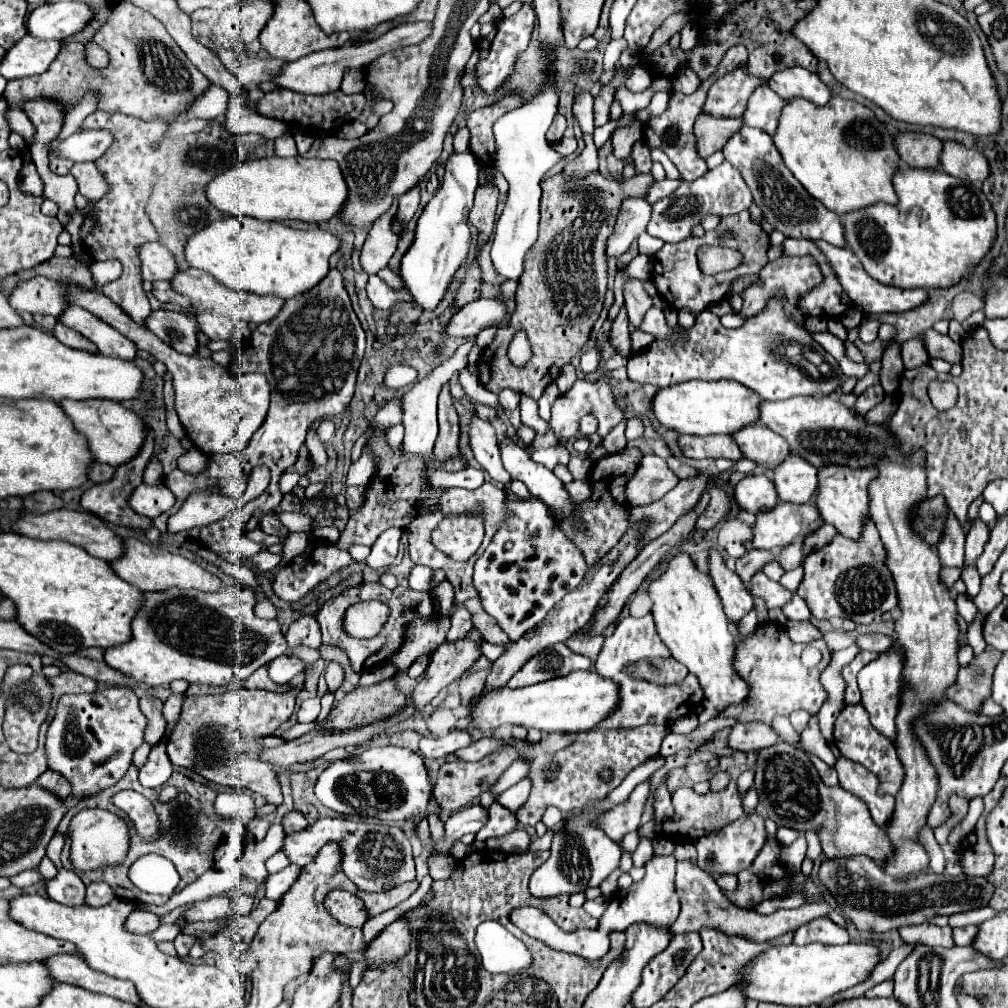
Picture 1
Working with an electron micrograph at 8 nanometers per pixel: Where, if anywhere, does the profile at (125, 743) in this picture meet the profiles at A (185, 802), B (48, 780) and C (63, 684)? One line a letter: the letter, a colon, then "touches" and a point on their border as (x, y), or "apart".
A: touches (108, 786)
B: touches (64, 775)
C: touches (71, 693)

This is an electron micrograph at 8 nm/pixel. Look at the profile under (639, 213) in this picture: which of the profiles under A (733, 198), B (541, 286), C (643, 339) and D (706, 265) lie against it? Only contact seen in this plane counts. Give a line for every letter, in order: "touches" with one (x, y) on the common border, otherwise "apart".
A: touches (650, 218)
B: touches (616, 220)
C: apart
D: apart

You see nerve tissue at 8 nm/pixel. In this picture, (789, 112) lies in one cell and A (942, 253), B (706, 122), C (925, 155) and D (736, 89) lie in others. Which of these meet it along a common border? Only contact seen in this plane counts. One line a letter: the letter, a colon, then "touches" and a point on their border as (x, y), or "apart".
A: touches (880, 202)
B: apart
C: touches (896, 150)
D: apart

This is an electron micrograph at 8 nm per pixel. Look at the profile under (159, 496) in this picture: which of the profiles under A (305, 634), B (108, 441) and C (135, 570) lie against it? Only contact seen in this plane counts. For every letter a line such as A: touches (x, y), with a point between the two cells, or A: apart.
A: apart
B: apart
C: apart

